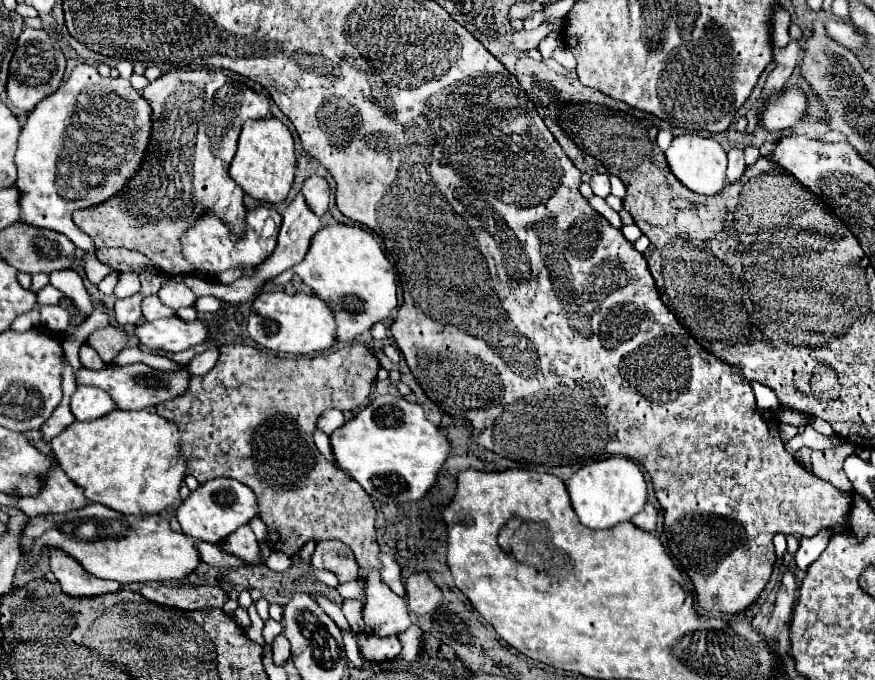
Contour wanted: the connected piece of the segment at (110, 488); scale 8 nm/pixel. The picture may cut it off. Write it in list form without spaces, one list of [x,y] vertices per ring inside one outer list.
[[[112,411],[94,421],[74,421],[52,441],[62,471],[84,491],[84,497],[122,515],[160,513],[174,505],[186,473],[178,451],[178,427],[150,411]]]

